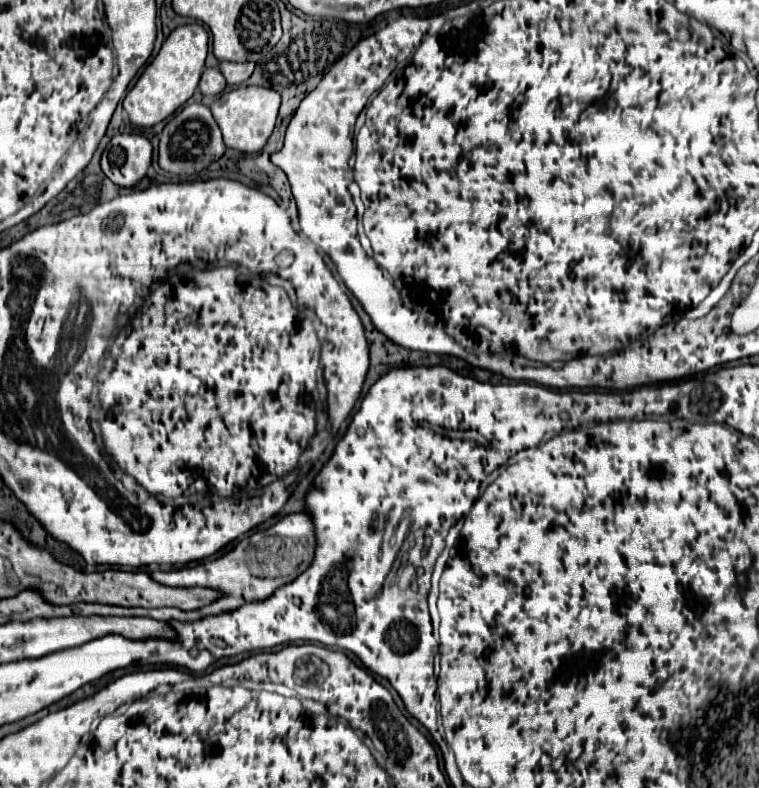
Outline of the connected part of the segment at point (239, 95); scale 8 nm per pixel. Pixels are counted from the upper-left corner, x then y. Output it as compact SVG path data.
M246 85L246 87L236 87L232 91L224 91L212 103L210 109L222 129L226 147L242 151L242 153L258 153L274 131L278 109L280 109L280 95L274 89Z

